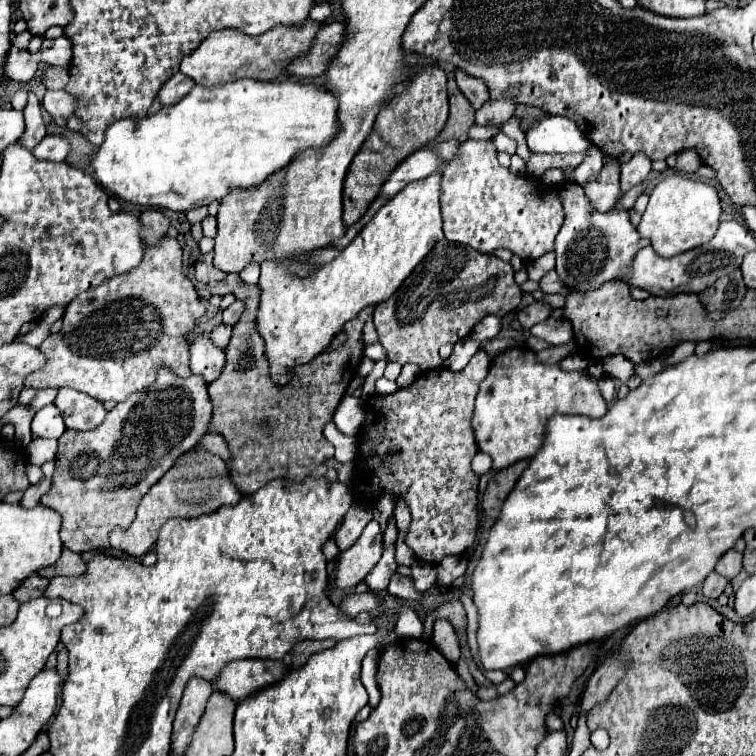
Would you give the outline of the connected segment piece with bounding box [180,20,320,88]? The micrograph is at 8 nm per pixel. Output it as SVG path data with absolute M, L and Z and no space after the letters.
M306 20L300 26L274 26L260 36L248 36L236 28L224 28L210 32L210 36L182 60L180 72L196 80L202 86L218 86L226 82L234 82L238 78L254 78L254 80L276 80L282 72L278 72L276 64L282 60L290 60L294 56L304 56L306 48L310 48L310 40L314 40L314 32L318 32L320 24L314 20Z

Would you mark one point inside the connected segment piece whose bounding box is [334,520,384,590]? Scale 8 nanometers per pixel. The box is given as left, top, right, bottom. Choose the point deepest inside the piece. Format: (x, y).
(354, 564)

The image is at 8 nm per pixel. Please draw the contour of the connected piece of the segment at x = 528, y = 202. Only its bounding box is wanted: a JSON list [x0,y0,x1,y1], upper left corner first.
[442,140,564,260]

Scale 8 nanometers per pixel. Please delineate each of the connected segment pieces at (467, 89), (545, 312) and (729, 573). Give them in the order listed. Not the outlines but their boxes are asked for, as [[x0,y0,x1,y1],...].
[[454,68,490,108],[518,302,550,330],[716,548,742,580]]

